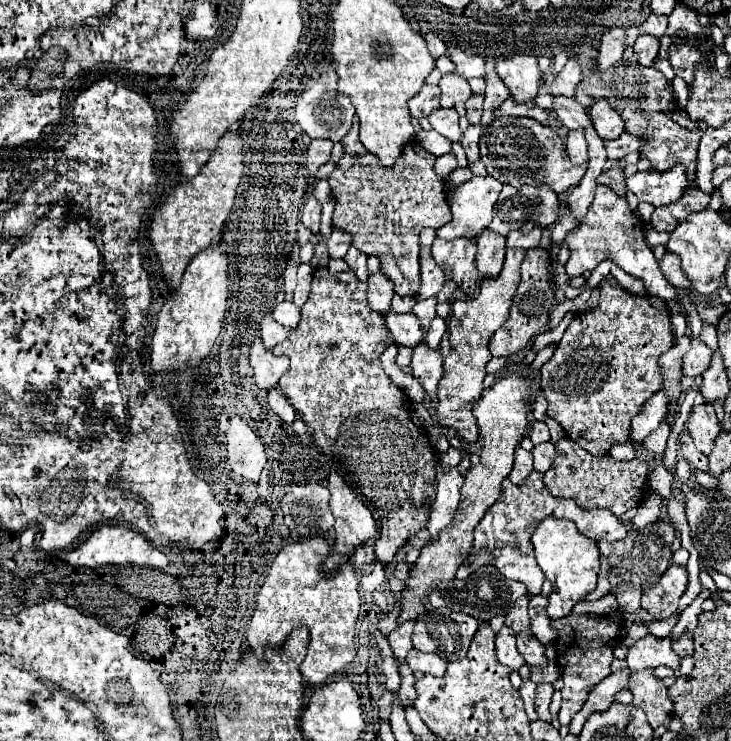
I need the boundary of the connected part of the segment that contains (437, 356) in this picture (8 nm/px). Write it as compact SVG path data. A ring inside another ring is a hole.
M422 340L412 354L412 374L422 384L430 398L436 398L436 386L442 378L442 354L438 350L430 350L426 340Z

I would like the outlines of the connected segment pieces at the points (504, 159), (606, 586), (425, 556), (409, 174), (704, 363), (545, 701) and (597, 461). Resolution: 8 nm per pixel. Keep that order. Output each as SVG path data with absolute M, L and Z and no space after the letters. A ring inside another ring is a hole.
M498 116L494 124L482 132L480 160L484 162L488 176L494 176L502 184L510 184L514 188L520 188L524 184L548 184L556 194L578 186L586 172L582 166L570 164L570 158L564 150L564 140L556 128L544 126L532 118Z
M604 556L600 558L600 564L602 564L602 568L600 568L600 576L598 576L598 586L596 586L596 590L594 590L592 594L588 594L588 596L586 596L586 600L598 600L598 598L606 596L606 594L608 594L608 590L610 590L610 582L608 582L610 564L608 564L608 560L606 560Z
M514 374L514 376L502 378L494 386L486 388L482 392L482 398L476 402L474 416L478 420L480 436L484 440L484 446L480 452L480 462L476 466L472 466L466 474L460 506L454 514L454 520L450 522L450 526L446 526L440 532L438 542L430 540L422 548L422 554L420 554L416 566L412 566L410 578L408 578L408 590L402 592L402 612L400 612L398 622L418 618L418 614L424 610L422 600L434 590L434 586L440 580L452 580L456 570L466 562L470 548L472 548L472 540L474 540L472 532L478 526L478 522L482 520L482 516L486 514L486 510L500 496L500 484L512 470L514 450L520 444L520 440L524 438L526 424L528 424L528 404L524 402L528 398L530 398L530 378Z
M354 116L354 124L352 124L350 132L342 138L344 154L336 162L336 168L328 178L330 188L334 192L334 198L336 198L336 210L334 210L332 222L334 222L336 228L348 230L352 234L354 246L358 250L362 250L368 256L370 254L380 256L380 268L394 282L396 294L416 296L418 288L420 288L420 260L418 260L420 244L418 244L418 236L420 236L422 228L442 228L444 224L448 224L452 220L448 198L446 198L446 182L434 172L436 156L426 152L420 146L418 140L410 140L404 146L404 150L402 150L402 154L400 154L400 158L394 166L390 166L390 168L382 166L378 162L378 158L374 154L370 154L362 146L362 142L358 140L358 126L360 126L360 120L358 120L358 116Z
M692 338L690 350L684 354L684 376L700 376L712 360L712 350L700 340Z
M538 684L538 690L536 690L536 712L538 712L538 718L542 718L544 722L552 720L550 712L548 712L552 694L554 694L552 684Z
M570 438L556 442L554 462L544 474L544 484L556 498L572 498L582 508L608 508L614 516L622 516L626 510L636 508L644 500L646 482L648 466L644 460L634 458L630 462L618 462L610 456L594 458Z

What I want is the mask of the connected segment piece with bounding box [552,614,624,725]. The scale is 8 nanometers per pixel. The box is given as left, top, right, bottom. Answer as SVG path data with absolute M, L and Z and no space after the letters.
M570 614L566 618L552 620L552 628L558 632L558 638L554 640L554 648L556 648L556 662L562 668L562 680L564 680L558 720L561 725L569 725L574 714L586 702L588 692L610 674L612 650L622 642L620 636L624 636L624 628L622 622L614 622L610 616L592 618L588 614L584 616Z

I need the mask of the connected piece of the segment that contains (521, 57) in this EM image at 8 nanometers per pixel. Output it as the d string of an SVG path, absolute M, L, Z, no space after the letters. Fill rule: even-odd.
M508 54L498 58L498 74L508 86L516 102L534 102L538 86L542 82L542 72L538 60L532 54Z

